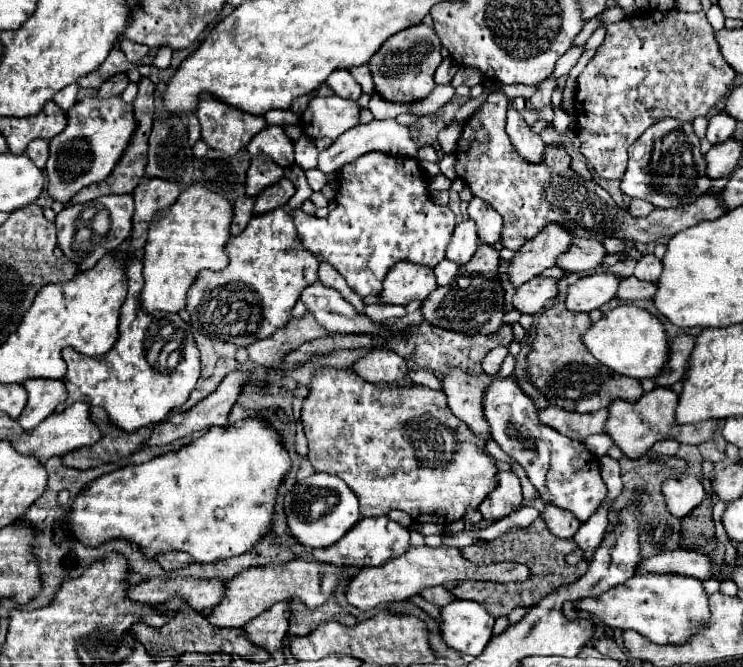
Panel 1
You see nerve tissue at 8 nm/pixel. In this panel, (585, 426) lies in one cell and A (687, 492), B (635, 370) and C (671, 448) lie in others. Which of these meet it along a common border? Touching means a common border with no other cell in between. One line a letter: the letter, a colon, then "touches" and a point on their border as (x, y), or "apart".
A: apart
B: apart
C: apart

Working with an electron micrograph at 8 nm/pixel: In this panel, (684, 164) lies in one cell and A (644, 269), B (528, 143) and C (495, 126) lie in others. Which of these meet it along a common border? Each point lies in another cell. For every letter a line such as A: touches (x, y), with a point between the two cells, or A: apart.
A: apart
B: apart
C: touches (682, 206)

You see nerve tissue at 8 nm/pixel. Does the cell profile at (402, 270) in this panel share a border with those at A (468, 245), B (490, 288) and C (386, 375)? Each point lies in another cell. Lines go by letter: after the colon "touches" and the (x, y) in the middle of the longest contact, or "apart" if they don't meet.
A: apart
B: touches (430, 294)
C: apart

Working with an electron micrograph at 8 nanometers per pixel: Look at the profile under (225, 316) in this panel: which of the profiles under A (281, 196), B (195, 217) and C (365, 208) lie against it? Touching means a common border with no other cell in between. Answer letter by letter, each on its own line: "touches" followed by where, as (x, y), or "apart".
A: touches (269, 210)
B: touches (209, 269)
C: touches (299, 238)

